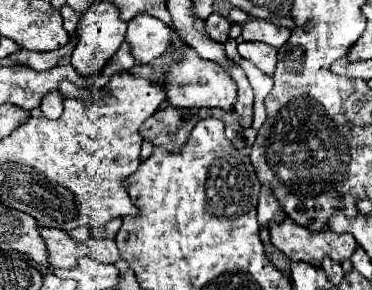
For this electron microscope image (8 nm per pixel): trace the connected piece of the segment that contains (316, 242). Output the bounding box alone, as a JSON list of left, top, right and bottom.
[269,217,355,265]

